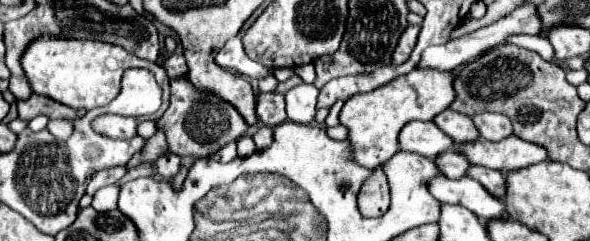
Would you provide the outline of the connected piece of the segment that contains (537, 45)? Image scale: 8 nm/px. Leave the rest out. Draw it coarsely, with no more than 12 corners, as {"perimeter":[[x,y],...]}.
{"perimeter":[[515,35],[507,39],[538,52],[547,62],[555,58],[548,38]]}

